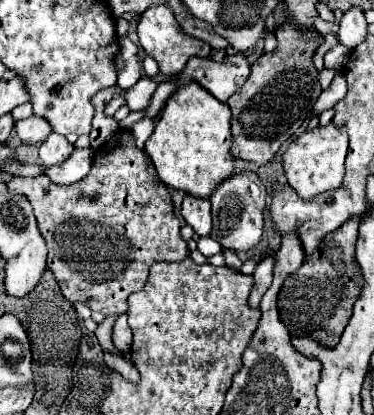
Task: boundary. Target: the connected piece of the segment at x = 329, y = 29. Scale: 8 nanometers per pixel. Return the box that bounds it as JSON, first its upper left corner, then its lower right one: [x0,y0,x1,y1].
[313,18,339,36]

